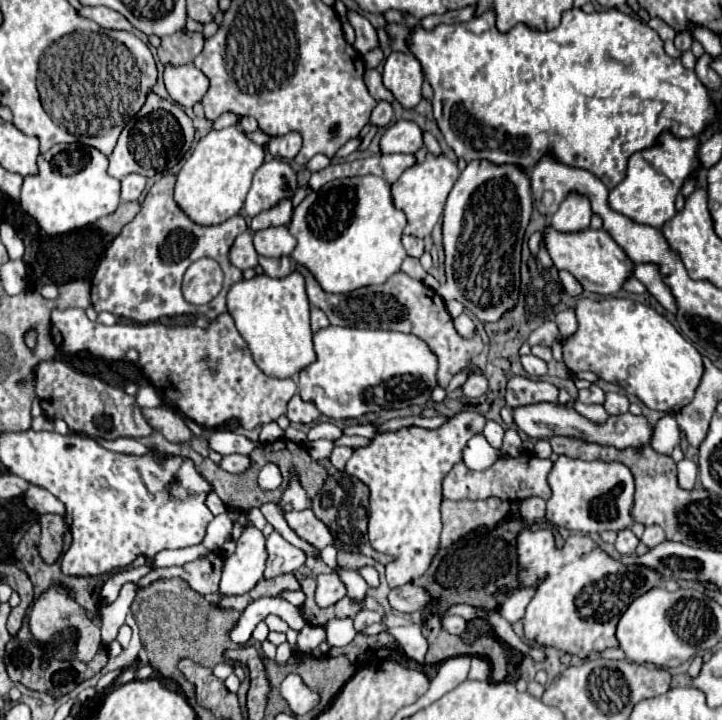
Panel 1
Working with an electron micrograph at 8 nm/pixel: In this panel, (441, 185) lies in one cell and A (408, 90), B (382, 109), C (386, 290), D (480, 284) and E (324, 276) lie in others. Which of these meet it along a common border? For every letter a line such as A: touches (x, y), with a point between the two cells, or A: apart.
A: apart
B: apart
C: apart
D: touches (448, 195)
E: touches (398, 209)

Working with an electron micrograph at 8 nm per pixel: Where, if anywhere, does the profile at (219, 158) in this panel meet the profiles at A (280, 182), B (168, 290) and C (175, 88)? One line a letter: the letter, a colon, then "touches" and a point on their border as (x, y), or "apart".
A: touches (251, 183)
B: touches (189, 217)
C: apart

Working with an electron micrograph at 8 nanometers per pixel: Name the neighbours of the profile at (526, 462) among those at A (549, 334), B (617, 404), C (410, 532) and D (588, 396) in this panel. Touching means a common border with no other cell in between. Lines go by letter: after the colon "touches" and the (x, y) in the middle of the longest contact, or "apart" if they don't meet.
A: apart
B: apart
C: touches (445, 476)
D: apart

